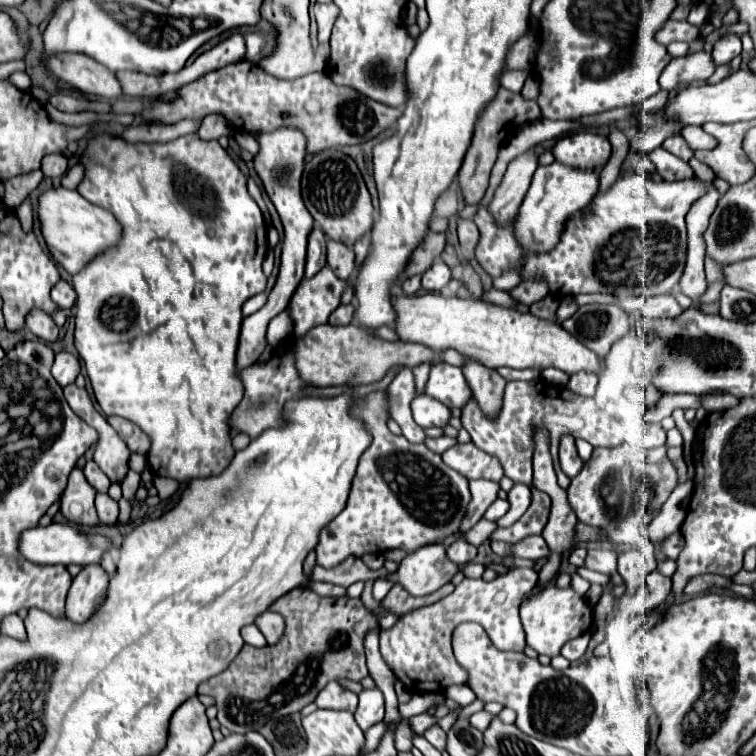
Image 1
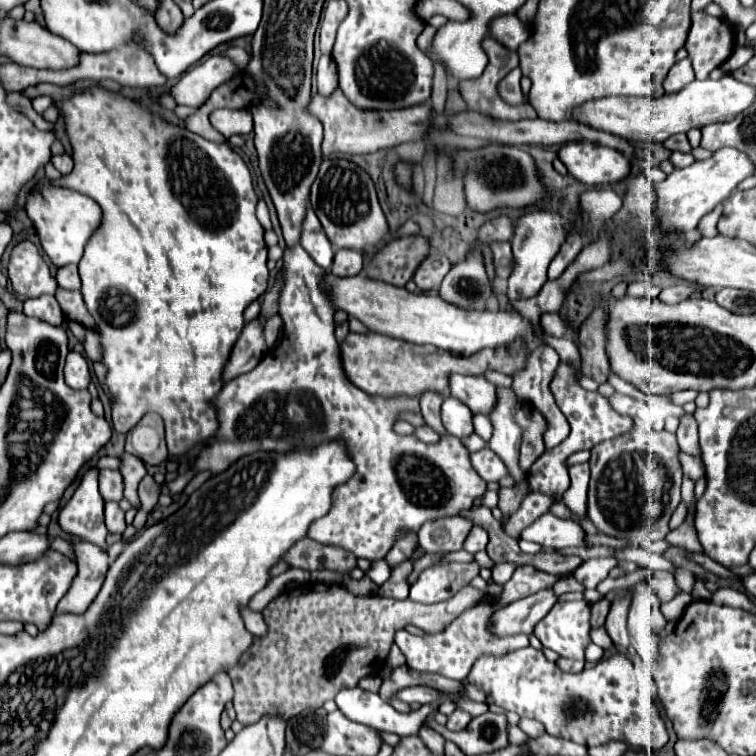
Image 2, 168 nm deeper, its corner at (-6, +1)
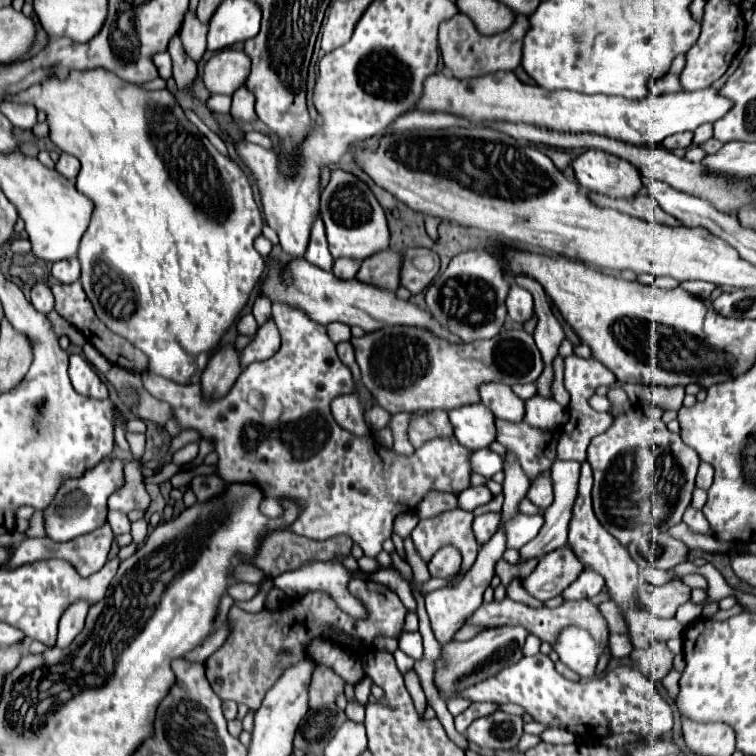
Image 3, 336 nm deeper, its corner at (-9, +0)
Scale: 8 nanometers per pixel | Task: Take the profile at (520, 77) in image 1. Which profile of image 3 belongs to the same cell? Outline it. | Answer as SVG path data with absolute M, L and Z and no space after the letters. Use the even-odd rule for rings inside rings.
M441 72L425 80L423 98L417 108L453 112L469 120L509 120L527 122L559 132L595 132L629 144L661 144L663 138L687 130L695 130L705 122L717 122L729 108L733 100L719 94L719 88L709 86L693 92L675 92L663 96L647 96L643 100L627 100L623 96L607 94L581 94L569 90L545 90L539 86L523 84L513 72L497 72L469 80L457 80Z

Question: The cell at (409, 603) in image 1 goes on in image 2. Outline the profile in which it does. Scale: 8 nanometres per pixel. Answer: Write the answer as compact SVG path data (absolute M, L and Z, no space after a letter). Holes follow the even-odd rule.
M302 583L292 589L286 589L284 593L274 597L264 609L264 621L268 625L268 633L262 637L254 637L252 645L244 651L238 663L226 671L234 685L234 709L238 721L242 725L250 725L266 713L280 713L284 719L290 719L302 713L304 709L318 709L328 699L334 699L338 691L346 687L356 687L362 677L372 675L372 671L374 673L380 671L386 665L386 657L394 643L394 633L398 629L404 629L406 625L416 625L424 631L440 633L460 613L468 611L470 607L476 607L486 597L488 593L484 589L476 589L470 585L458 591L458 595L454 595L452 599L436 605L422 605L410 599L398 601L380 595L356 597L350 591L346 591L346 587L340 583L330 583L330 585Z

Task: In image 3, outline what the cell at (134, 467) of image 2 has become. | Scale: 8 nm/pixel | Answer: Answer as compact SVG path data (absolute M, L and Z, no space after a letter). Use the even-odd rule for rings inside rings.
M145 518L131 524L131 536L133 536L133 542L137 542L137 544L141 544L145 540L145 536L147 536L147 520Z

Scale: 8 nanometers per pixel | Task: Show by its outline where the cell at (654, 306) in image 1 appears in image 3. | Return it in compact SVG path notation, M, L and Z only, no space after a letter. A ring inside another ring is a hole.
M681 282L679 286L689 290L691 294L695 294L697 298L709 298L711 292L717 288L715 284L709 284L709 282Z

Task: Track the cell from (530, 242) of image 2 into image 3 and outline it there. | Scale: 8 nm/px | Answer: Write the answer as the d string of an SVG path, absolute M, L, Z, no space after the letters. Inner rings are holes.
M511 284L507 296L507 310L515 322L525 322L533 316L533 296L525 288Z

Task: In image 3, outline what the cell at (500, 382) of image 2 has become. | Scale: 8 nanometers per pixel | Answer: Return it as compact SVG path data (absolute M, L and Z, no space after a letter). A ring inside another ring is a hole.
M531 383L531 384L514 384L512 386L513 392L522 400L529 399L533 397L536 393L536 385Z

